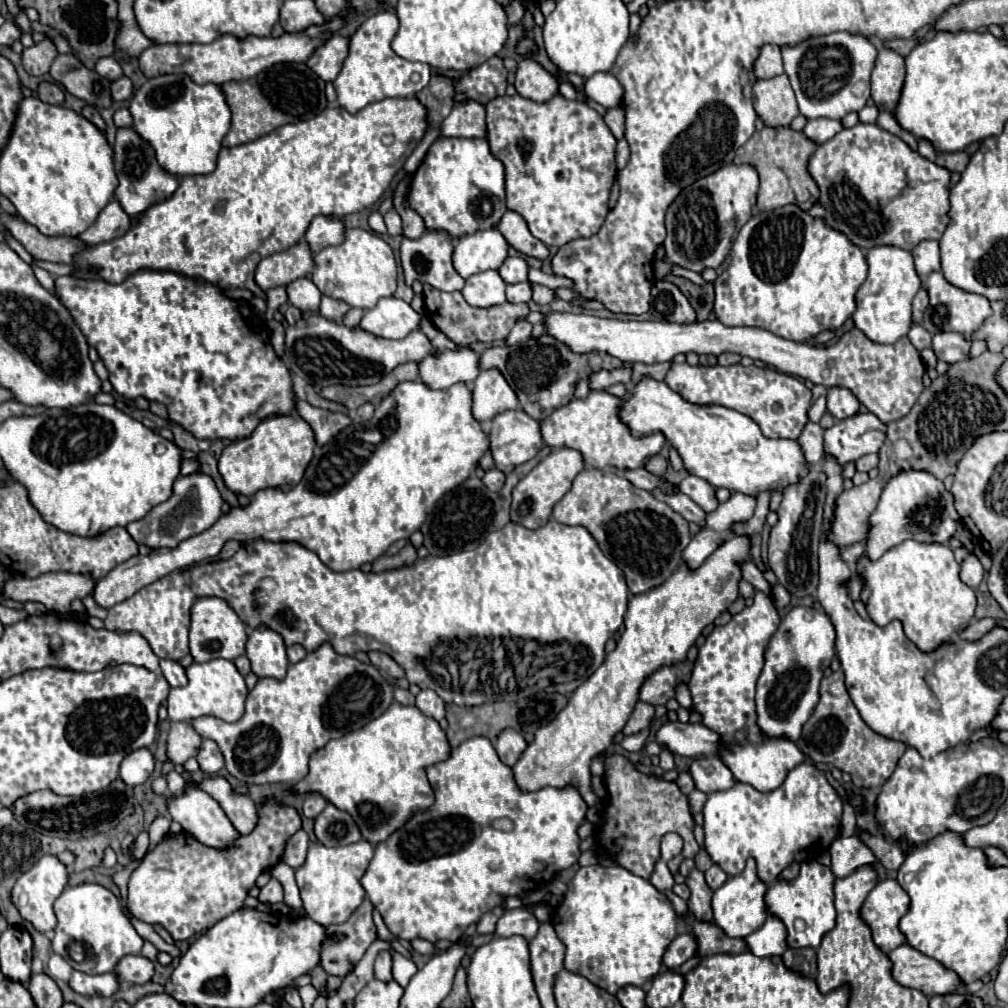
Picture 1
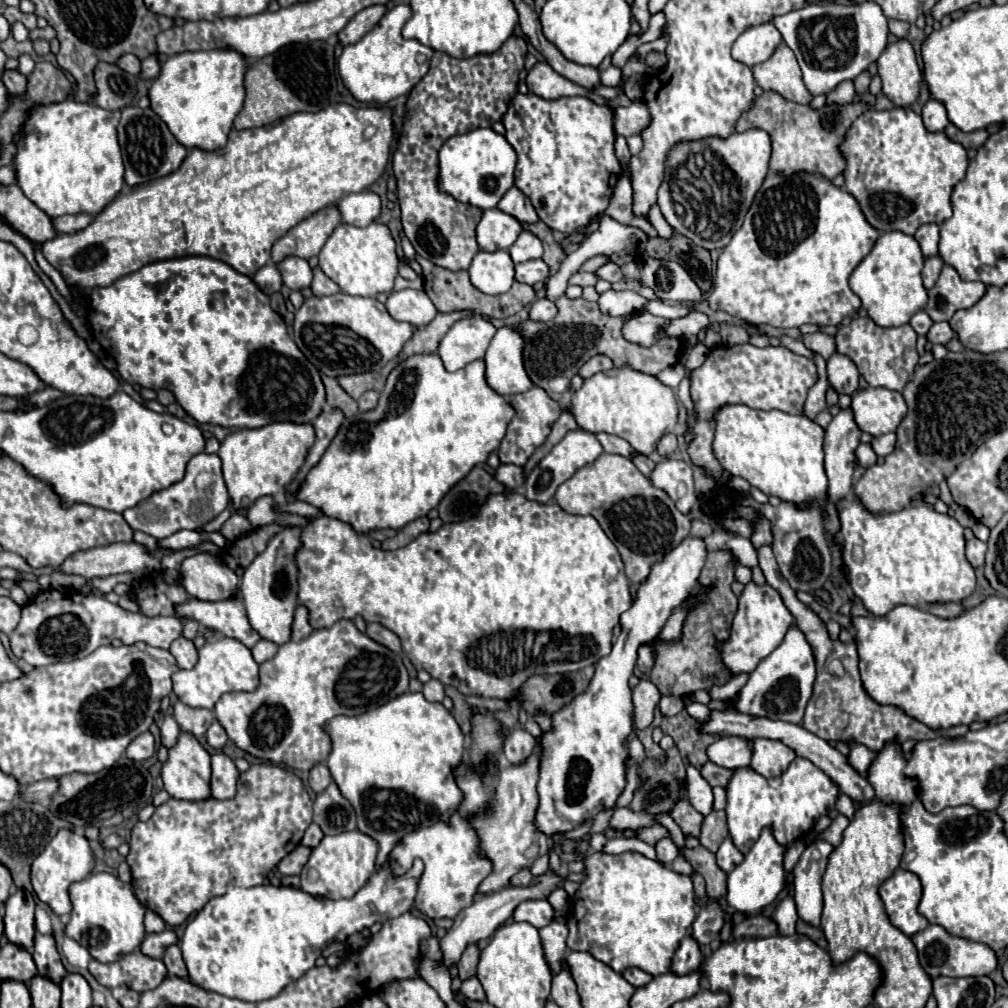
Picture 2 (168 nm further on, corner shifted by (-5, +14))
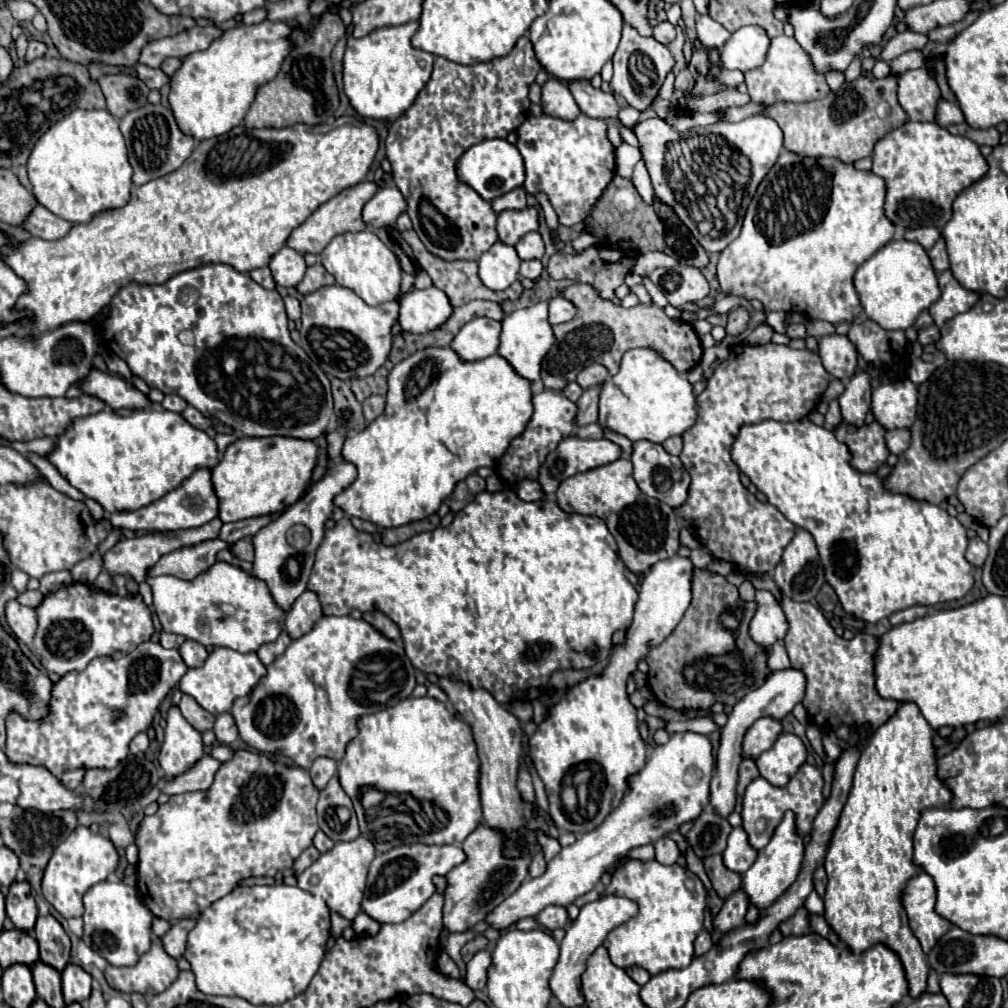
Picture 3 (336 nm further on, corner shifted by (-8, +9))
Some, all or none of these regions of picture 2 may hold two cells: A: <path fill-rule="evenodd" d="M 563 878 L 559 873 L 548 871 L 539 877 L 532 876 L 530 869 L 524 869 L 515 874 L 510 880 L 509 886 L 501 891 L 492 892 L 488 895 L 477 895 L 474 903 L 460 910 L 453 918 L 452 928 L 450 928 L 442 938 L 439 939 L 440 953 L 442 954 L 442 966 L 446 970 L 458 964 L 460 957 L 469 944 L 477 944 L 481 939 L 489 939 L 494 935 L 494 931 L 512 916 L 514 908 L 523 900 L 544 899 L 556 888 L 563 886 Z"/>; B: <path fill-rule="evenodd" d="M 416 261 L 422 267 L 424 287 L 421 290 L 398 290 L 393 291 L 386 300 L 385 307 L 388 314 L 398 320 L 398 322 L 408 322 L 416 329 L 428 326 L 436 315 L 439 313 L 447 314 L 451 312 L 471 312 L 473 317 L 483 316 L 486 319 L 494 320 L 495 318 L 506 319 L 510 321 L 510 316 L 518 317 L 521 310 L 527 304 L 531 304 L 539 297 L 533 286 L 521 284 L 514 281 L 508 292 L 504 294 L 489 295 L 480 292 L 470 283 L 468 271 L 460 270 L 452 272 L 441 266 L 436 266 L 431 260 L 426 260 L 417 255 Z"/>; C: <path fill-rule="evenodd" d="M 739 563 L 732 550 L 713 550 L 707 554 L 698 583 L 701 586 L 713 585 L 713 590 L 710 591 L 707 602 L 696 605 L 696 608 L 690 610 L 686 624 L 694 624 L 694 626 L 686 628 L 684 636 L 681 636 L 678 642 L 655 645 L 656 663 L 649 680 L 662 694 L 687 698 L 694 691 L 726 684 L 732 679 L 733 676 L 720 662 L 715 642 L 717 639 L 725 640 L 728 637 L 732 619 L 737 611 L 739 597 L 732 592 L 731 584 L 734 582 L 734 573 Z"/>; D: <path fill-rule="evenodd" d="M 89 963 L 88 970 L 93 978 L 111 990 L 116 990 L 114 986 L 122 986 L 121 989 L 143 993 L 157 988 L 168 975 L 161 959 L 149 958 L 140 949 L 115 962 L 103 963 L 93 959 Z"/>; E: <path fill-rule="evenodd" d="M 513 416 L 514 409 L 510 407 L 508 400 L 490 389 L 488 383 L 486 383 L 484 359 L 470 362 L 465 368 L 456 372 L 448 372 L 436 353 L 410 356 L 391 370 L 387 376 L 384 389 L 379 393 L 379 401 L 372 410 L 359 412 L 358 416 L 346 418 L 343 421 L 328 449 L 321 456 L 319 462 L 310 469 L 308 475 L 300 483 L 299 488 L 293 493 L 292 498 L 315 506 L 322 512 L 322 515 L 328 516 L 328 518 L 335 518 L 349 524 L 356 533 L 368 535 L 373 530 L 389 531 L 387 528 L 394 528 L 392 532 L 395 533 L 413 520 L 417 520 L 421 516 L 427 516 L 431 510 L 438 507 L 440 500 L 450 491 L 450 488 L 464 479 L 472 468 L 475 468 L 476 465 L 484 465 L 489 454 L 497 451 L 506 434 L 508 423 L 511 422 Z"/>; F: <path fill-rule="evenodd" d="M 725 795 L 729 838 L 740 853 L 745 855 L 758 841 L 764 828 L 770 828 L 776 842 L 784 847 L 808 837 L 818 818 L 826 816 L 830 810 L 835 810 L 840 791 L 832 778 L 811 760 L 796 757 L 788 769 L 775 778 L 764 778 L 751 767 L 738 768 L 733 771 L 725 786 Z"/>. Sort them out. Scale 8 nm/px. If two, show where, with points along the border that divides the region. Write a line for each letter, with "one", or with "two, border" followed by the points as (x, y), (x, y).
A: two, border (535, 878), (525, 887), (509, 885)
B: two, border (423, 288), (431, 301), (438, 313)
C: one
D: one
E: one
F: one

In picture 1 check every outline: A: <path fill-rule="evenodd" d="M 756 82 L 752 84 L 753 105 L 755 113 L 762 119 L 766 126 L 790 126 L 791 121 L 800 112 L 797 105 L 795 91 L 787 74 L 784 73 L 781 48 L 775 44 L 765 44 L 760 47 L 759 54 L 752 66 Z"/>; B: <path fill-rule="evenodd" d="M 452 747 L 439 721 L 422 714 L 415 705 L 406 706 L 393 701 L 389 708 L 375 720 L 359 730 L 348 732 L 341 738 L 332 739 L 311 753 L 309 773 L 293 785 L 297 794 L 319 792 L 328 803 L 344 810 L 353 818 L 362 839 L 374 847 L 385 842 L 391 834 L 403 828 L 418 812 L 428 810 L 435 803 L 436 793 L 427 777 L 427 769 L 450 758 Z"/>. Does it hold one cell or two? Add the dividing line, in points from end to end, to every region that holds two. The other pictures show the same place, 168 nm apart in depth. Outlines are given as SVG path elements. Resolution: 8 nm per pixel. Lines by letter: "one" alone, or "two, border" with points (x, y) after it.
A: two, border (784, 73), (770, 77), (756, 79)
B: one

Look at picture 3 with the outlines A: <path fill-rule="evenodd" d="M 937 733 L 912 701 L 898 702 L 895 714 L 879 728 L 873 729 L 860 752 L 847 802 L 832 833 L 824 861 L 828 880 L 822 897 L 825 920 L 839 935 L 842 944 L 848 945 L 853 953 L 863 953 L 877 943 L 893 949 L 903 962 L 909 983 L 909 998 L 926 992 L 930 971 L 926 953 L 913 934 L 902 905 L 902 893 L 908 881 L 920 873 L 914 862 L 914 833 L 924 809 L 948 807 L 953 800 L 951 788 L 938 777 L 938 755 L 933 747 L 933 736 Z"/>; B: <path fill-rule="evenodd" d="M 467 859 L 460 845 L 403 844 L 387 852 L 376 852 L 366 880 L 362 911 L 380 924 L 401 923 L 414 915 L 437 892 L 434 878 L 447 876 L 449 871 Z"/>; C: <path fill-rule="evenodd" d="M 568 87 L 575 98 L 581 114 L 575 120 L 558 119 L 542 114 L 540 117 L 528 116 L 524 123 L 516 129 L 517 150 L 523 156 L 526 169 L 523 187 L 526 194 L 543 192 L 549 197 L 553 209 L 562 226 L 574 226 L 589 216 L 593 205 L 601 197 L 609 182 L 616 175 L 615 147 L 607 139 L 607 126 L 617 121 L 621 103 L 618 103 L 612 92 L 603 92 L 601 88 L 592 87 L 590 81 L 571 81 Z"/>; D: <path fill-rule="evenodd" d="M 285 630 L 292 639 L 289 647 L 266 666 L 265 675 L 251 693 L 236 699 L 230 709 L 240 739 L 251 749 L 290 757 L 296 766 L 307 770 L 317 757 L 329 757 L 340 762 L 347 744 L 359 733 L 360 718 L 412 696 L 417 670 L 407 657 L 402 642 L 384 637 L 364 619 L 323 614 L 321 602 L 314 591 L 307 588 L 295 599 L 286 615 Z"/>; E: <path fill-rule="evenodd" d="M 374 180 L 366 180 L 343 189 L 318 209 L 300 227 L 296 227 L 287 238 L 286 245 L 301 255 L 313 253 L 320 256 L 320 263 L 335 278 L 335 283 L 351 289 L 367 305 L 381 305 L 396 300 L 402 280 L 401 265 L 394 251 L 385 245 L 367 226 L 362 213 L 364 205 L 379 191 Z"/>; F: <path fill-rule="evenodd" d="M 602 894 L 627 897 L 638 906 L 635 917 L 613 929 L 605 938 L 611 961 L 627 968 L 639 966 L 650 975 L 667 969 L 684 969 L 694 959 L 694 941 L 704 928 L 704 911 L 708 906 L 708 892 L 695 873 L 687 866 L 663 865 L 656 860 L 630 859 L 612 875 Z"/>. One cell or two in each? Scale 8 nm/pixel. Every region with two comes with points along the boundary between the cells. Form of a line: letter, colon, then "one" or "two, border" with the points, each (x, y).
A: one
B: one
C: two, border (581, 113), (595, 118), (603, 118), (608, 123)
D: two, border (323, 614), (309, 630), (292, 639)
E: two, border (369, 227), (358, 231), (347, 231), (337, 234), (322, 249), (320, 255)
F: one

